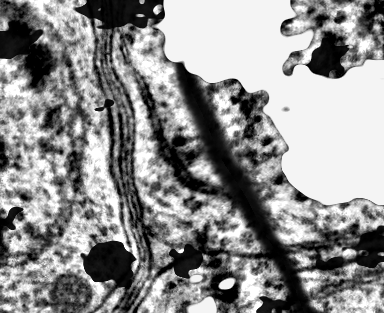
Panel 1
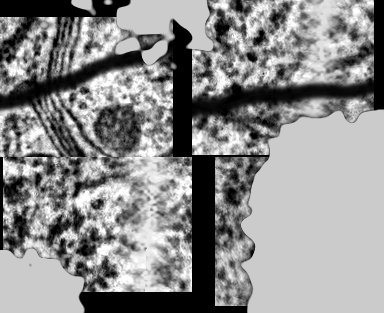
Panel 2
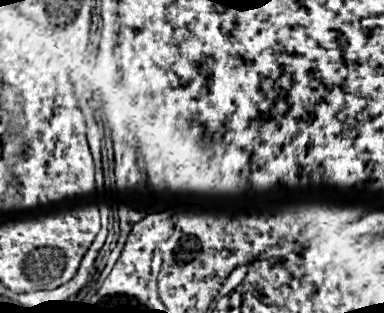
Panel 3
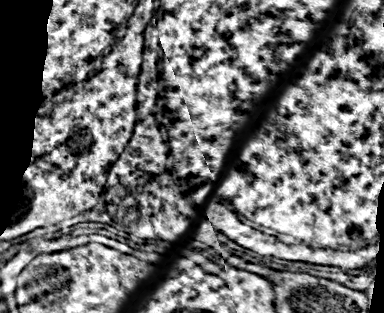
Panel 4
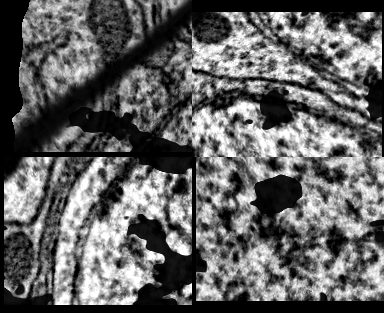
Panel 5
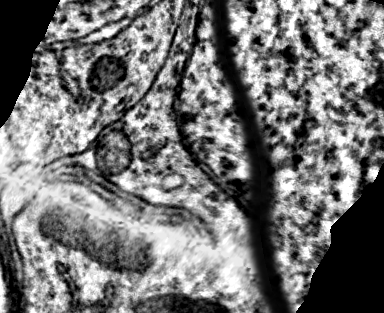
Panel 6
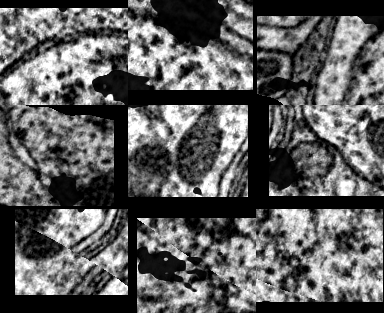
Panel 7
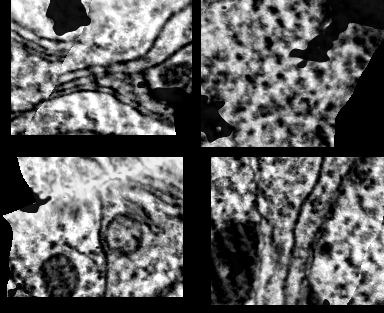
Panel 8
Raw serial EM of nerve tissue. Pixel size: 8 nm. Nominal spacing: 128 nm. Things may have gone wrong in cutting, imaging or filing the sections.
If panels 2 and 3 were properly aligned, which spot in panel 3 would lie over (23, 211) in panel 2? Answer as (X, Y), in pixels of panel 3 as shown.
(375, 74)

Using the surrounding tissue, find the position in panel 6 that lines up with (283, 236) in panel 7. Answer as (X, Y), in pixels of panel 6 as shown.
(264, 56)

